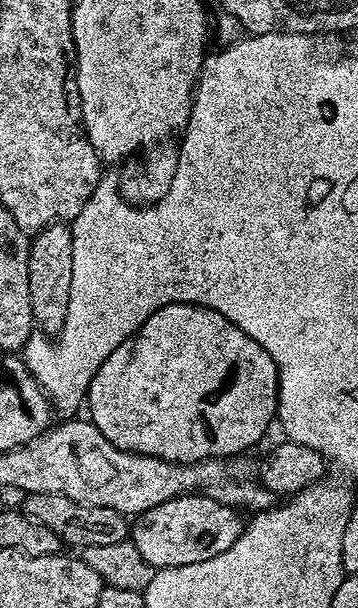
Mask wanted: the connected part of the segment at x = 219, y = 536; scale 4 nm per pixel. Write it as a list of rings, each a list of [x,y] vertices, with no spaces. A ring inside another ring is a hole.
[[[204,493],[180,495],[138,516],[130,524],[129,542],[152,569],[193,565],[197,561],[209,561],[209,557],[223,553],[237,541],[244,525],[239,515],[236,508],[218,504]]]

